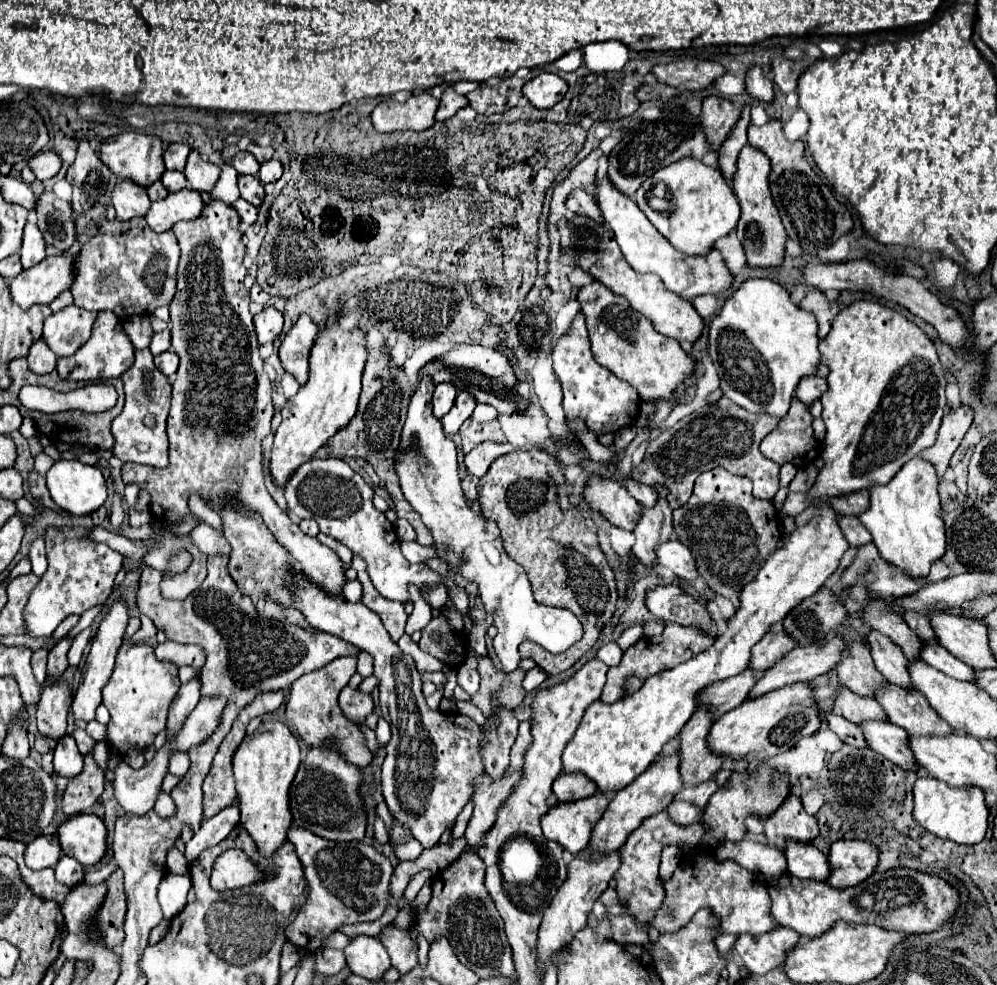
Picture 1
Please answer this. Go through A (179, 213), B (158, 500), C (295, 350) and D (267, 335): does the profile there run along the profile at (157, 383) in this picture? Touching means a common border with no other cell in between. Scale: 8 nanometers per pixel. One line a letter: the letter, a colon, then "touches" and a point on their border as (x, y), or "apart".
A: apart
B: touches (150, 465)
C: apart
D: apart

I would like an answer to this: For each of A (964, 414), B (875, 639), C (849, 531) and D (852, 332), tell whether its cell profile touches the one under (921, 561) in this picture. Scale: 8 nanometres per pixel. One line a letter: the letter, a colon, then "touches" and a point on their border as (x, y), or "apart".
A: touches (931, 463)
B: apart
C: touches (865, 527)
D: touches (894, 473)

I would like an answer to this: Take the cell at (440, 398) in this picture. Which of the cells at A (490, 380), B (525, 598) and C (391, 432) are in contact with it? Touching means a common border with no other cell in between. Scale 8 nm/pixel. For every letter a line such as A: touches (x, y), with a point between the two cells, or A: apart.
A: touches (448, 382)
B: touches (430, 404)
C: apart

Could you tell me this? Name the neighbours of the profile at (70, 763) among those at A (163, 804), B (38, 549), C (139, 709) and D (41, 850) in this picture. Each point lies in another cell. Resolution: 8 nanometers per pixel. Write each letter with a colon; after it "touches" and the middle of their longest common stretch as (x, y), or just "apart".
A: apart
B: apart
C: apart
D: apart

